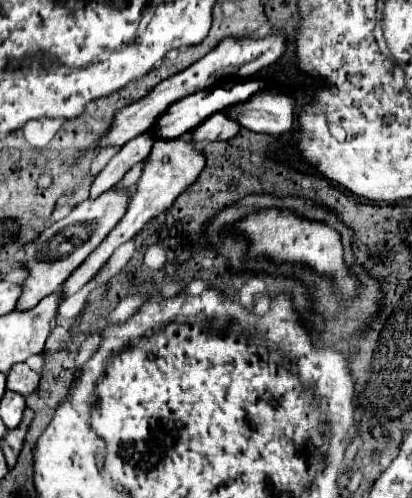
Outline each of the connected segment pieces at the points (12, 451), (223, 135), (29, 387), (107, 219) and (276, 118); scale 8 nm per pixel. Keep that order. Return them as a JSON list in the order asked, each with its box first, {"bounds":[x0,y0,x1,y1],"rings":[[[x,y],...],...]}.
[{"bounds":[1,408,33,468],"rings":[[[25,408],[25,414],[23,414],[23,420],[21,420],[19,428],[9,430],[3,444],[1,444],[9,468],[15,468],[15,464],[17,464],[17,458],[19,458],[19,452],[23,448],[23,440],[25,440],[25,434],[27,434],[27,428],[29,428],[31,420],[33,420],[33,412],[29,408]]]},{"bounds":[191,112,239,142],"rings":[[[217,112],[213,116],[209,116],[201,126],[197,126],[191,132],[191,138],[195,142],[201,140],[231,140],[239,134],[239,124],[235,124],[225,112]]]},{"bounds":[7,364,39,396],"rings":[[[15,364],[15,368],[11,368],[11,372],[7,374],[7,388],[21,396],[29,396],[39,386],[39,380],[39,372],[31,370],[27,364]]]},{"bounds":[17,186,131,310],"rings":[[[115,186],[113,190],[103,192],[95,200],[87,198],[85,202],[77,204],[69,216],[55,222],[53,226],[45,228],[41,236],[25,246],[25,264],[29,268],[29,278],[23,282],[23,294],[17,302],[17,310],[29,310],[39,300],[49,296],[51,292],[59,290],[61,284],[83,264],[83,260],[105,240],[107,232],[115,228],[115,224],[123,218],[123,212],[127,208],[127,200],[131,194],[125,188]]]},{"bounds":[225,92,297,136],"rings":[[[263,92],[243,104],[227,108],[225,112],[247,130],[271,136],[283,136],[293,130],[295,104],[297,100],[293,96]]]}]

